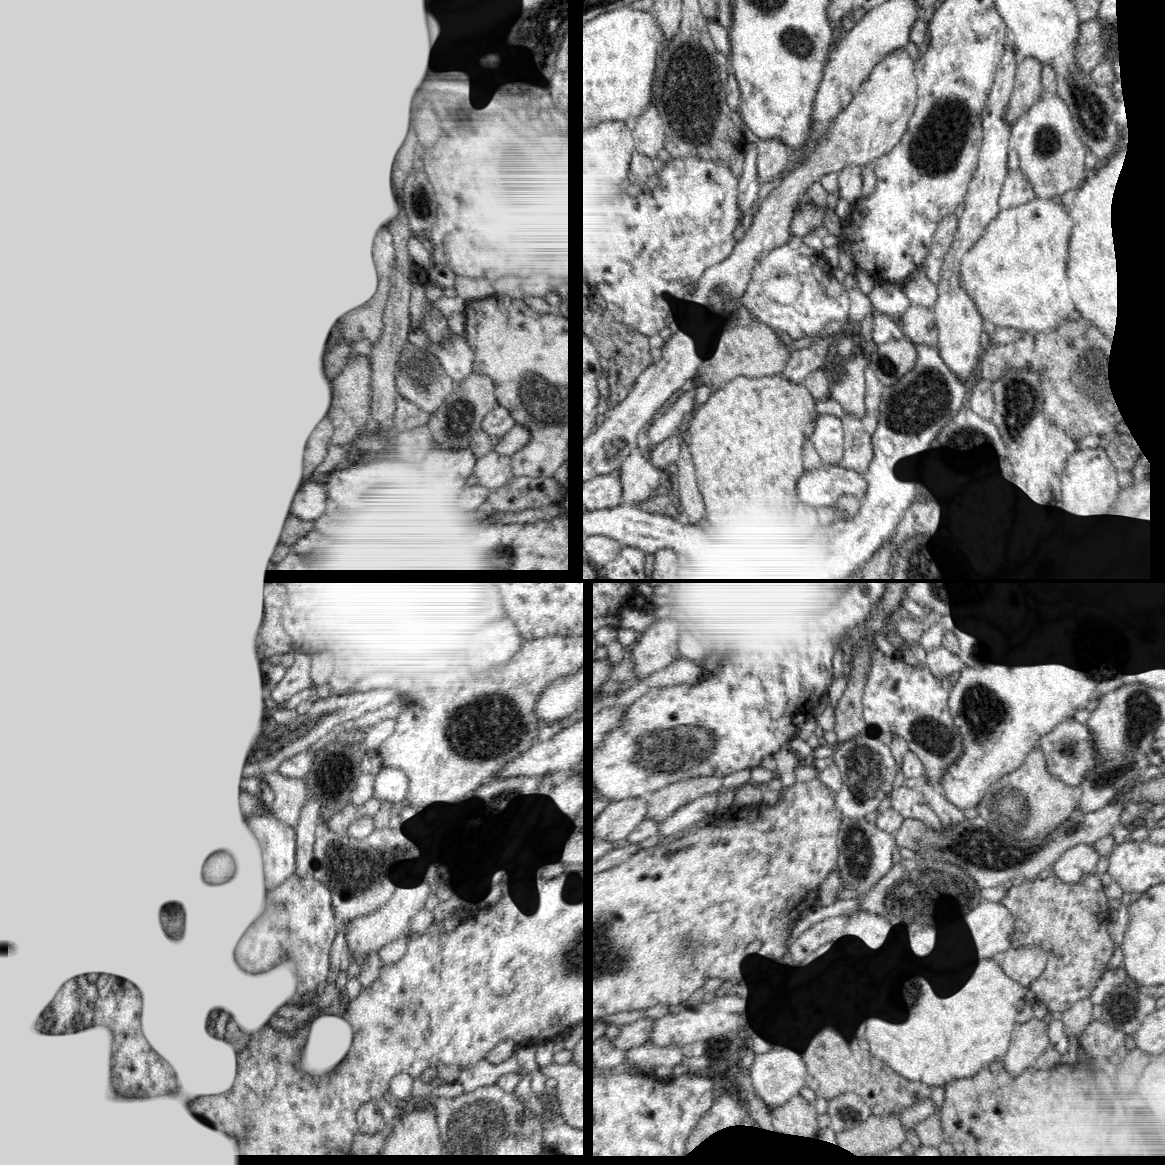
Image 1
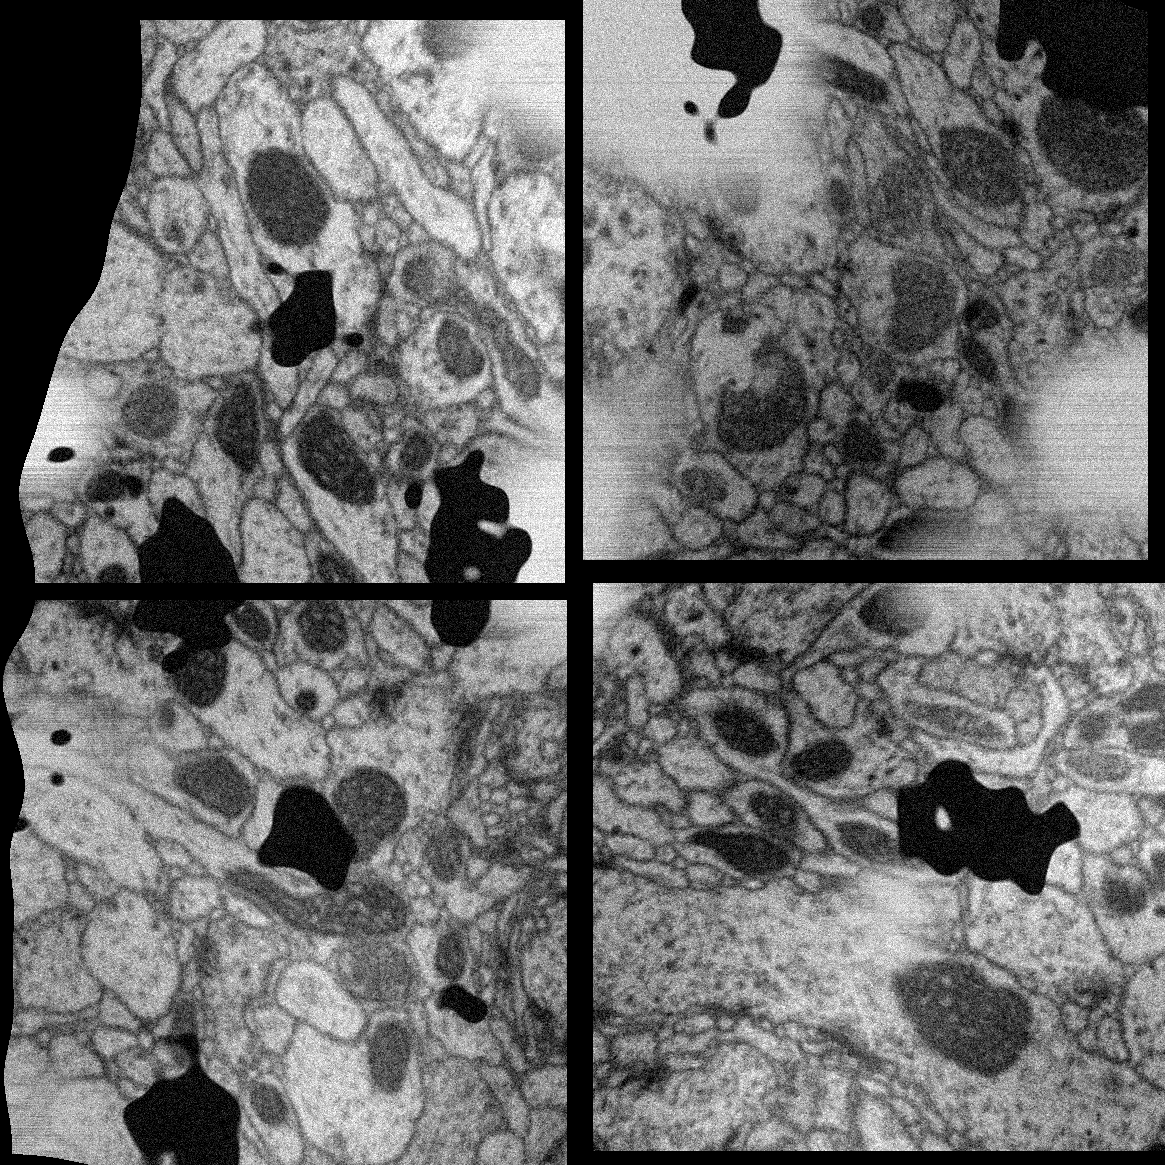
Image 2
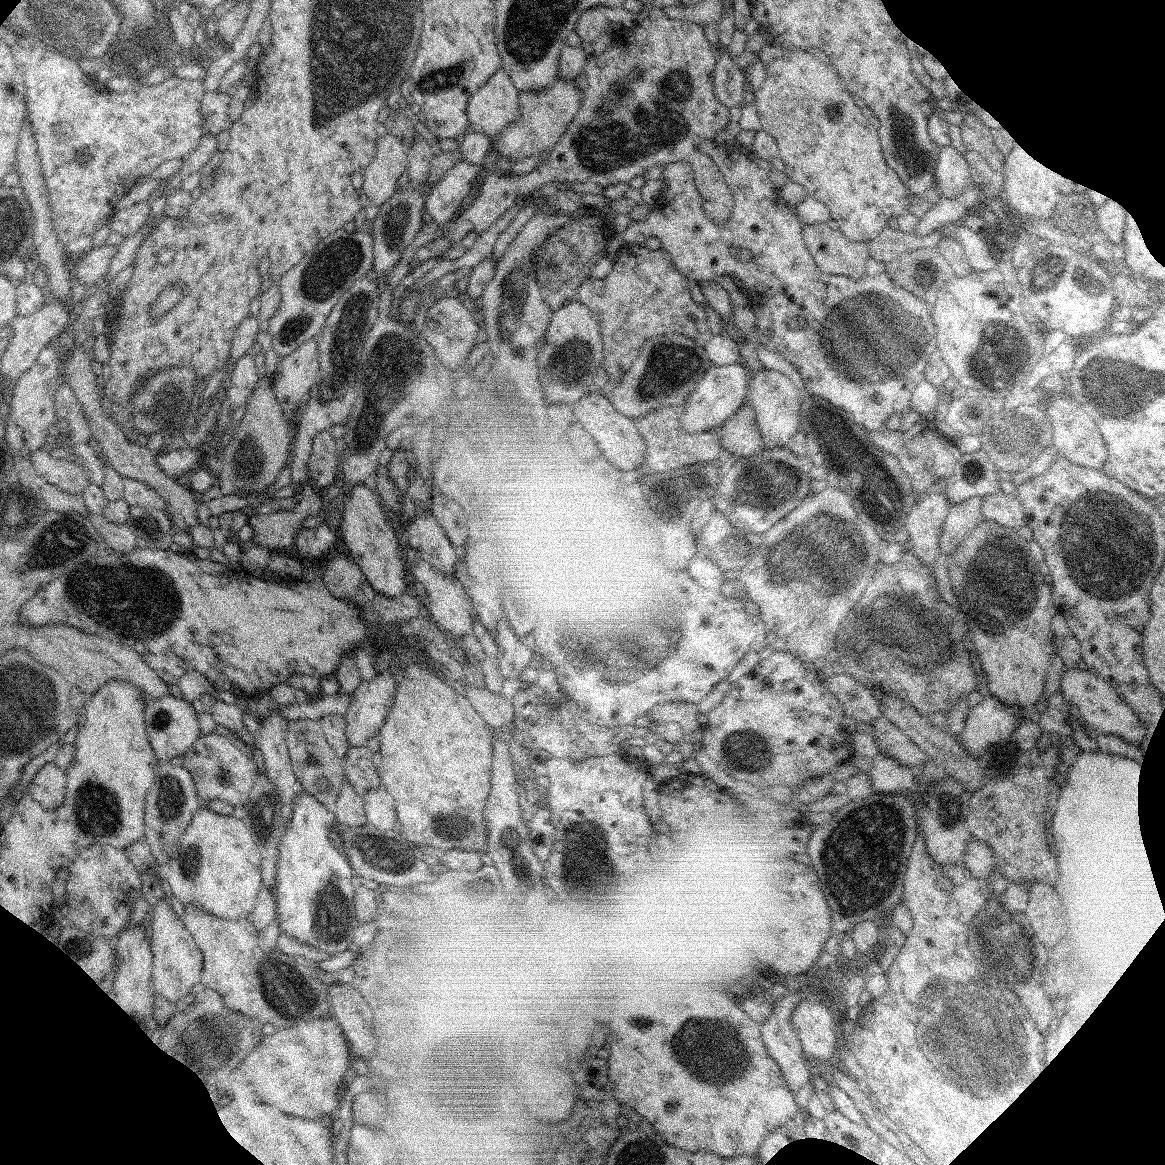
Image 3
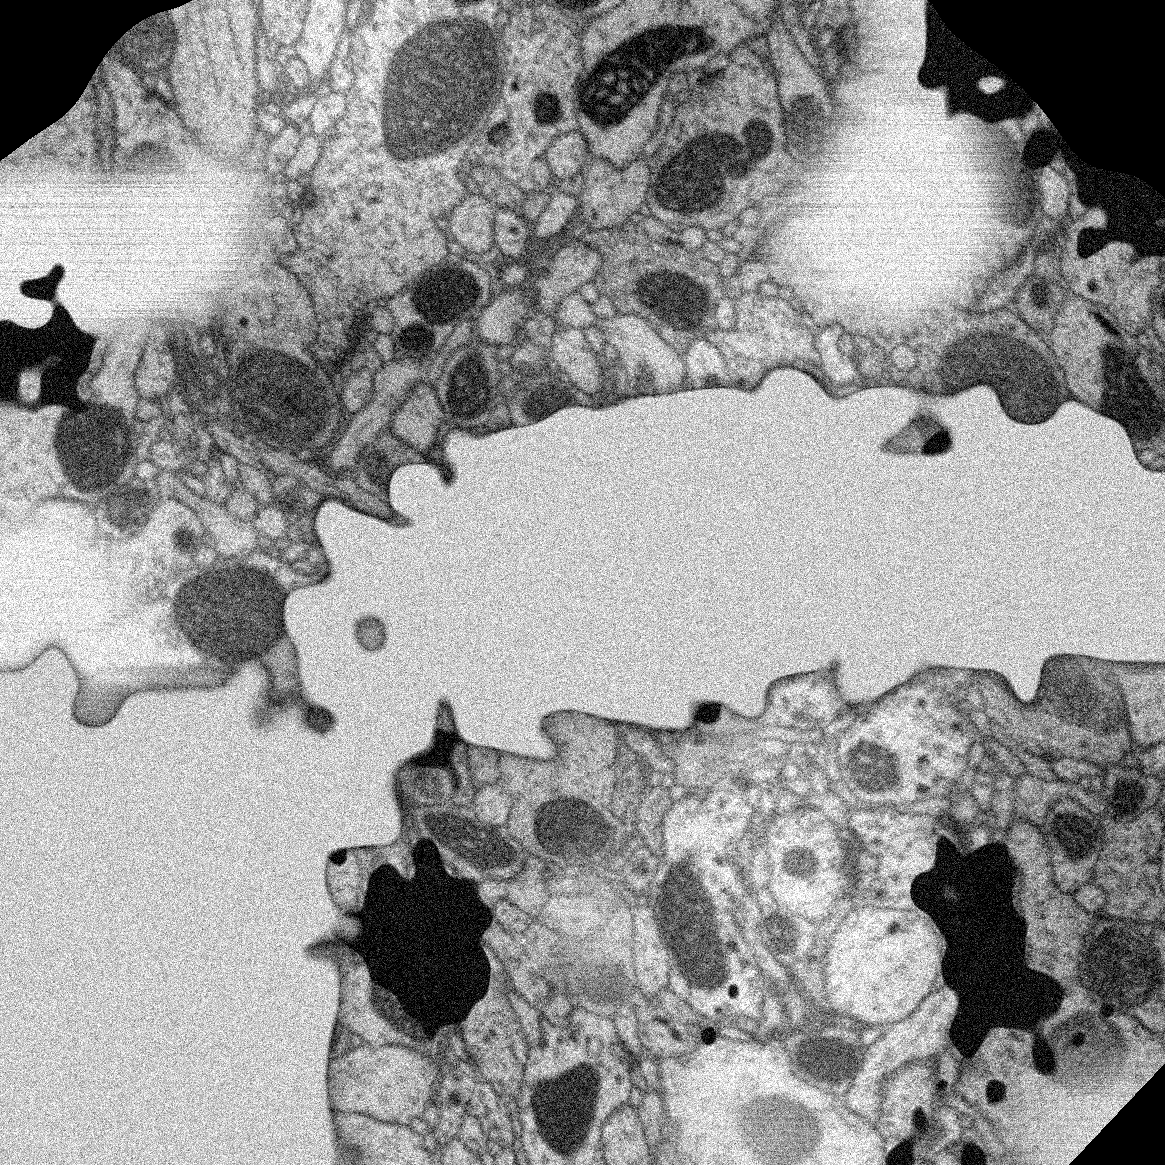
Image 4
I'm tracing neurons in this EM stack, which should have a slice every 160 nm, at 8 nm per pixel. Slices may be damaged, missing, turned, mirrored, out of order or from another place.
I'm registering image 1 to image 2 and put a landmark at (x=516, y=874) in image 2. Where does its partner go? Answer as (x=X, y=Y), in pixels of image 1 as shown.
(x=793, y=790)

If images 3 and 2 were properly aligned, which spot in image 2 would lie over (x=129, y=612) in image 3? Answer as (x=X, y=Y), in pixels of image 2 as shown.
(x=357, y=803)

